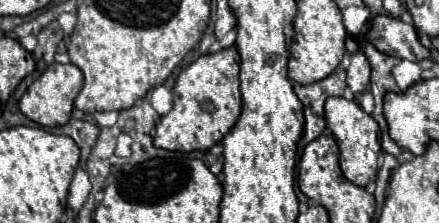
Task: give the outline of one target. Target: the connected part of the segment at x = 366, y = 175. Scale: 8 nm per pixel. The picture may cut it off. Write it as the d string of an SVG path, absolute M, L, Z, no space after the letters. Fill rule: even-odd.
M342 96L328 98L324 104L324 110L326 110L326 124L340 148L340 168L344 176L356 186L366 186L368 182L376 180L378 154L382 150L378 140L380 128L376 120L370 114L366 114L354 100L346 100Z

